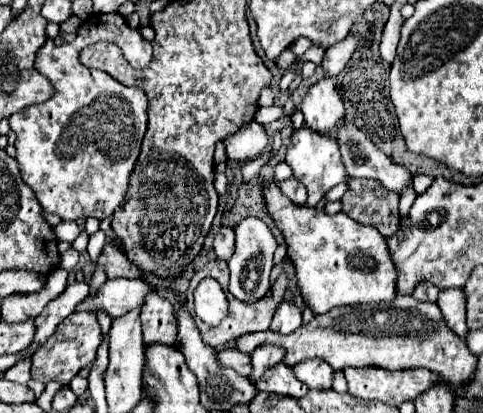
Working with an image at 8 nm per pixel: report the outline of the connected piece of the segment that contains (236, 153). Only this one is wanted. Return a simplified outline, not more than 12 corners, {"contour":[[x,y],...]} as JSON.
{"contour":[[251,121],[223,143],[229,161],[259,157],[269,149],[267,131]]}

